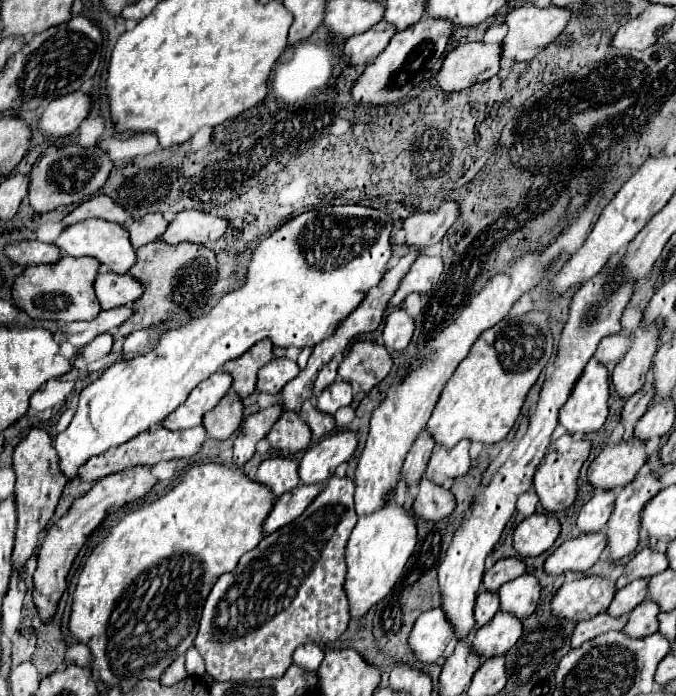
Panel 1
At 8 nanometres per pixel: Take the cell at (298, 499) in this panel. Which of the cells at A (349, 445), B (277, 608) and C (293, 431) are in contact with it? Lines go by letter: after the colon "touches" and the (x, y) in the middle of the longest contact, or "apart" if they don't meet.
A: touches (312, 485)
B: touches (299, 515)
C: apart

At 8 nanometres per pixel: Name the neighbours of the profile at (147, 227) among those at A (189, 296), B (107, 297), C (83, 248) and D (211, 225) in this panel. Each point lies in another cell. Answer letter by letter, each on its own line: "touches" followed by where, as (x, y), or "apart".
A: touches (147, 243)
B: apart
C: touches (130, 238)
D: touches (164, 232)

